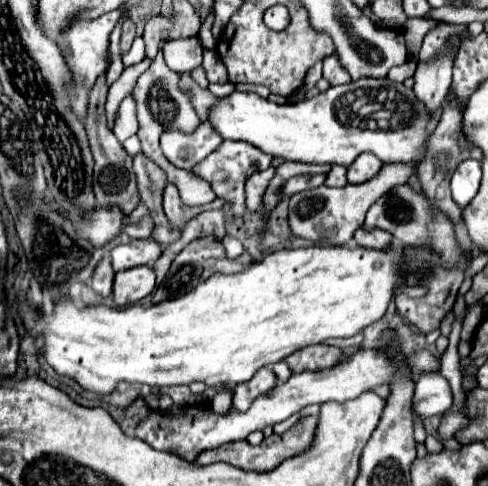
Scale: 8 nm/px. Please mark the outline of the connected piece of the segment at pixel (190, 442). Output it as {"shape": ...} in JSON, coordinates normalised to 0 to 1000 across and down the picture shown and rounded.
{"shape":[[[738,716],[730,728],[705,737],[693,745],[693,753],[676,753],[648,765],[619,765],[602,770],[586,790],[570,790],[553,811],[533,815],[516,827],[508,848],[471,844],[467,856],[443,856],[426,835],[385,835],[369,856],[348,856],[348,848],[311,844],[303,860],[295,860],[279,881],[279,901],[307,914],[316,926],[352,926],[369,942],[398,951],[398,942],[426,922],[447,922],[463,909],[500,905],[512,889],[537,885],[541,877],[561,877],[566,868],[586,864],[590,856],[615,848],[631,831],[664,831],[664,827],[709,827],[734,819],[742,807],[766,802],[783,790],[807,786],[807,774],[816,770],[820,753],[832,753],[840,761],[840,778],[857,782],[865,770],[893,770],[902,765],[902,741],[881,720],[852,720],[844,728],[816,728],[811,733],[816,753],[807,749],[807,737],[799,737],[795,724],[783,724],[775,716]]]}

